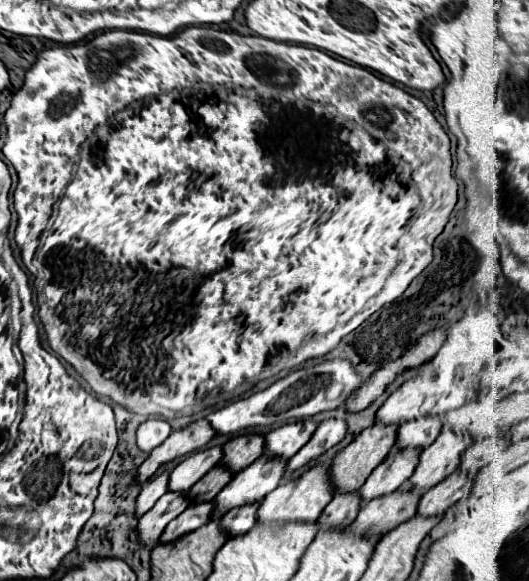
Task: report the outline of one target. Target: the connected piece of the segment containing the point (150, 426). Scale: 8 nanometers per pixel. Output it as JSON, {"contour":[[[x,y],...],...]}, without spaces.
{"contour":[[[148,418],[146,422],[142,422],[138,426],[136,432],[136,444],[142,452],[152,452],[158,444],[162,444],[166,440],[166,436],[170,434],[170,426],[166,420],[160,418]]]}

